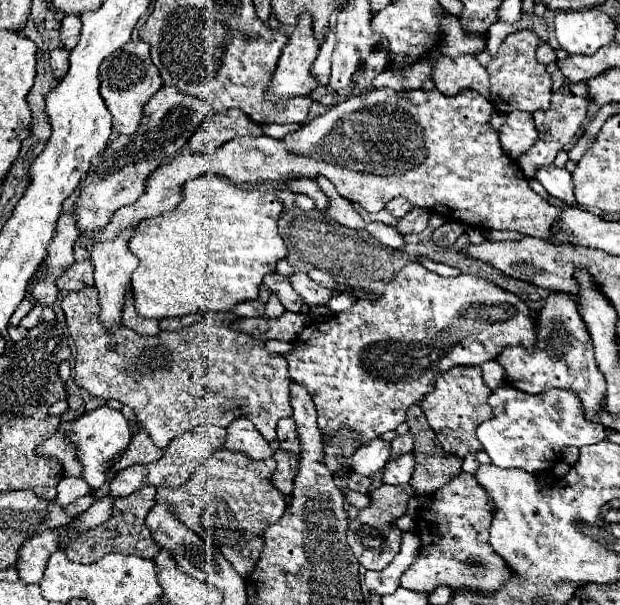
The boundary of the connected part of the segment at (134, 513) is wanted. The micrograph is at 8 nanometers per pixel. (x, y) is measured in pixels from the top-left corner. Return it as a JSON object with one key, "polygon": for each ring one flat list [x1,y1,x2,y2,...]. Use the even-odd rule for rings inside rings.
{"polygon":[[146,486,126,498,118,498,114,502,112,520,88,530,88,532,82,532,76,540,72,540,64,548,68,560,80,562,80,564,92,564,108,552,124,552,124,554,132,554,132,556,140,556,140,558,154,558,160,552,160,546,152,540,148,528,144,526,144,518,150,512,150,508,154,506,154,494,156,494,156,488]]}

